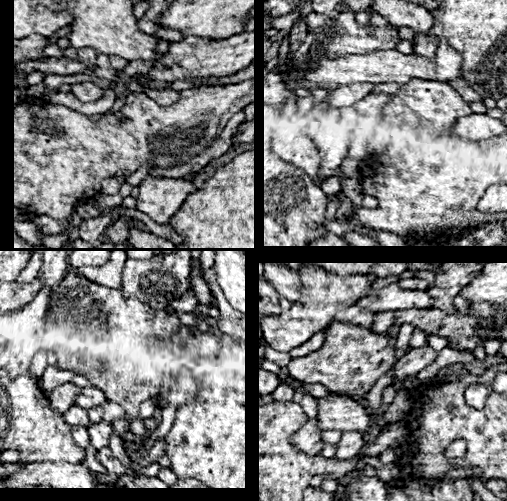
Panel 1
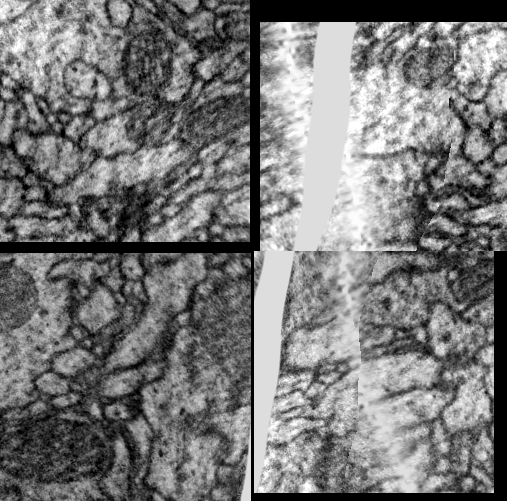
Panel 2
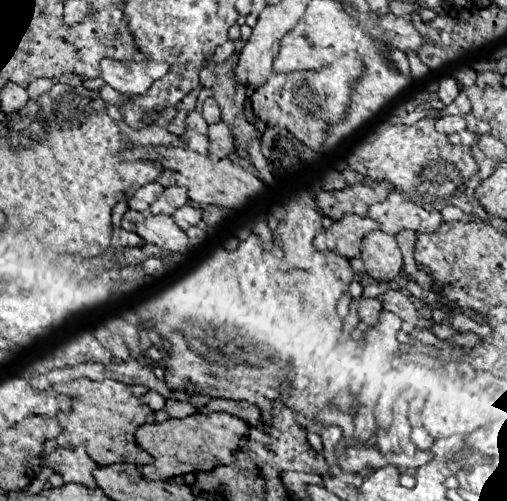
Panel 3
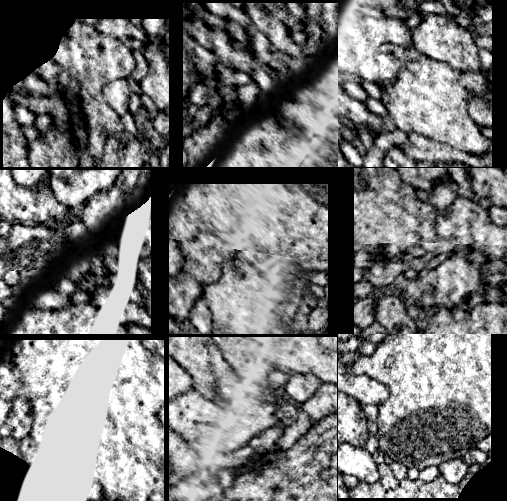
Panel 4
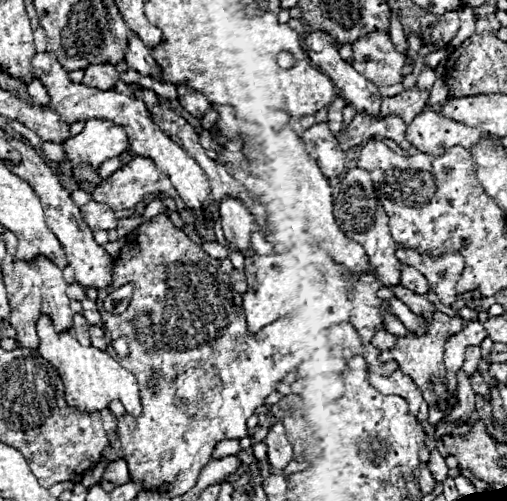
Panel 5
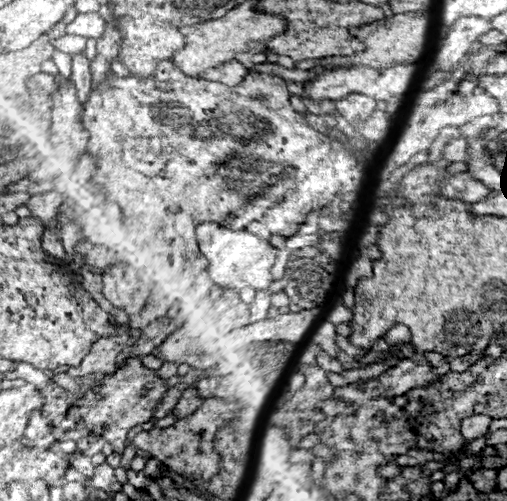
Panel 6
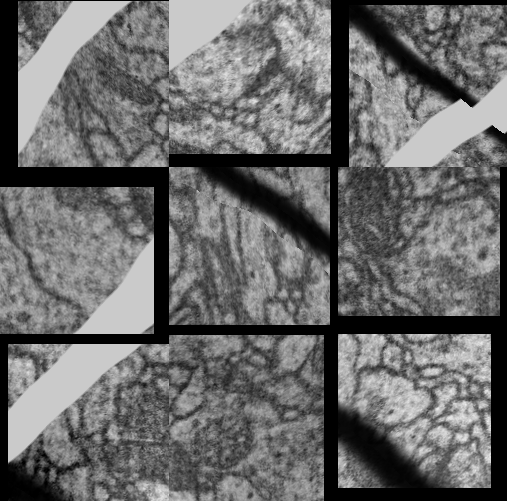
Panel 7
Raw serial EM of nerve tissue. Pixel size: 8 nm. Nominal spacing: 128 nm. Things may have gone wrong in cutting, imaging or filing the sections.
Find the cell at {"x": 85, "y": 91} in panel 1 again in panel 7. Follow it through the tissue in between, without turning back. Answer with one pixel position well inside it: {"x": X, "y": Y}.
{"x": 434, "y": 18}

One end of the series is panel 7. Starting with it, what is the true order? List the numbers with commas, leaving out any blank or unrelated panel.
7, 2, 5, 6, 3, 4, 1

